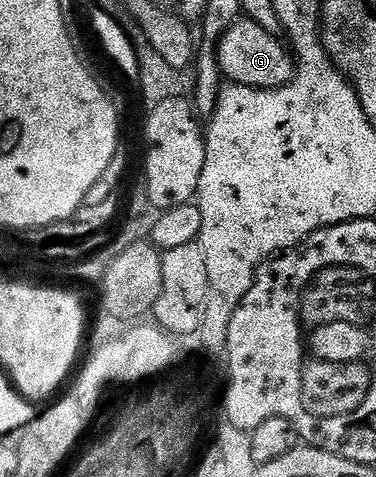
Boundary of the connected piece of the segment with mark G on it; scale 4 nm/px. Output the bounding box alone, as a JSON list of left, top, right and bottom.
[217,18,297,88]

